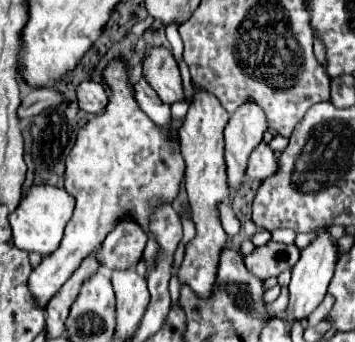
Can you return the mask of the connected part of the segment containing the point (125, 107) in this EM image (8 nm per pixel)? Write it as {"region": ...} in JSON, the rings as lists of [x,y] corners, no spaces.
{"region":[[[113,60],[107,66],[105,80],[111,86],[109,104],[101,116],[95,116],[81,128],[81,132],[77,134],[75,146],[65,160],[65,164],[67,164],[65,190],[75,196],[73,218],[65,228],[65,236],[63,236],[57,252],[51,256],[45,256],[43,262],[37,268],[33,268],[33,272],[29,274],[29,292],[35,300],[35,306],[39,306],[39,308],[47,306],[47,302],[59,292],[59,288],[79,268],[79,264],[83,262],[83,256],[89,256],[91,252],[95,252],[101,246],[101,242],[105,240],[105,236],[115,228],[115,224],[125,214],[135,216],[135,220],[141,224],[141,228],[147,230],[147,216],[151,212],[151,206],[155,206],[157,200],[171,202],[177,196],[179,184],[185,174],[185,164],[183,164],[181,152],[179,152],[177,144],[173,142],[173,138],[169,138],[169,134],[163,134],[147,118],[147,114],[137,106],[137,102],[133,98],[131,80],[127,76],[127,68],[125,68],[123,60]]]}

